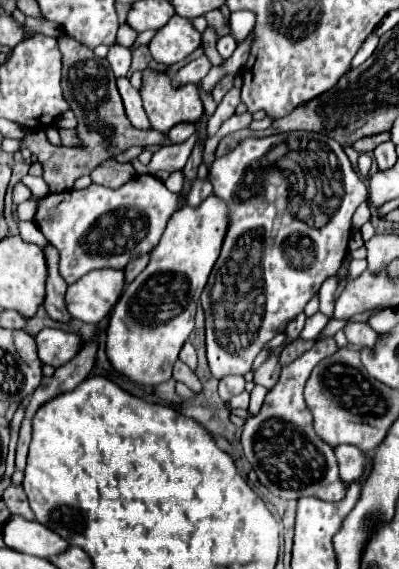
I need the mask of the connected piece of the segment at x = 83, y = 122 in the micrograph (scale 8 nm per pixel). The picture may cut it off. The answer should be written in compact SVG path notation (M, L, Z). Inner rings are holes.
M65 33L59 37L59 49L63 53L61 87L63 87L63 95L71 105L71 111L77 115L77 121L79 121L77 131L79 131L79 137L83 139L83 147L55 147L49 141L31 143L27 133L21 139L21 147L19 147L19 151L29 149L39 159L39 163L43 165L43 179L53 193L71 189L77 177L89 175L91 169L95 169L95 165L99 165L105 159L111 159L113 155L133 145L147 147L147 145L161 145L163 141L163 135L155 129L139 131L131 127L115 85L113 69L107 59L97 57L91 49L87 49L85 45L79 45L79 41L75 41L73 37L67 37Z

